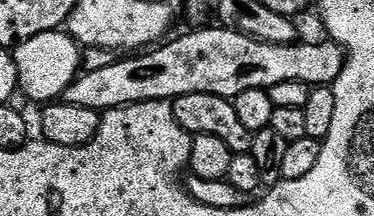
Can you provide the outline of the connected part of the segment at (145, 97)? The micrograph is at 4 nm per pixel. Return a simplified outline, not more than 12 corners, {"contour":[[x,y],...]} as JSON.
{"contour":[[219,25],[84,71],[63,102],[103,113],[186,93],[331,85],[344,48]]}

